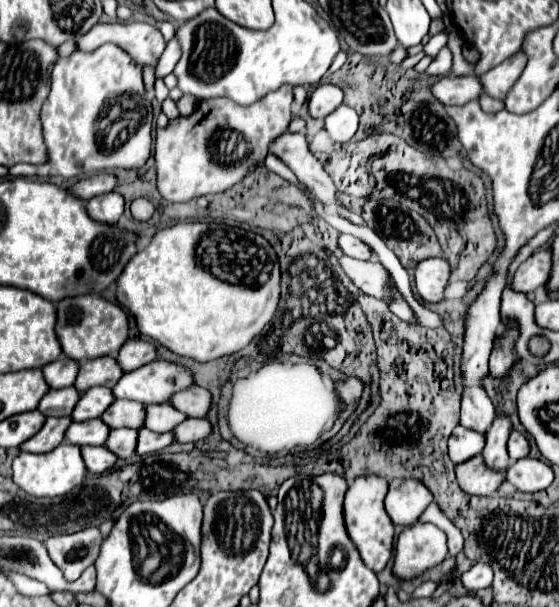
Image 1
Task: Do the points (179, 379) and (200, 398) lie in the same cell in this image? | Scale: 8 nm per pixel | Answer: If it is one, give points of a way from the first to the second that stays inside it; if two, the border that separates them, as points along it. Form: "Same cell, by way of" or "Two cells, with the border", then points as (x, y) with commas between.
Two cells, with the border (170, 403), (171, 397), (174, 396), (175, 393), (187, 390), (188, 388), (190, 388), (190, 386), (194, 386), (194, 384), (196, 384)

